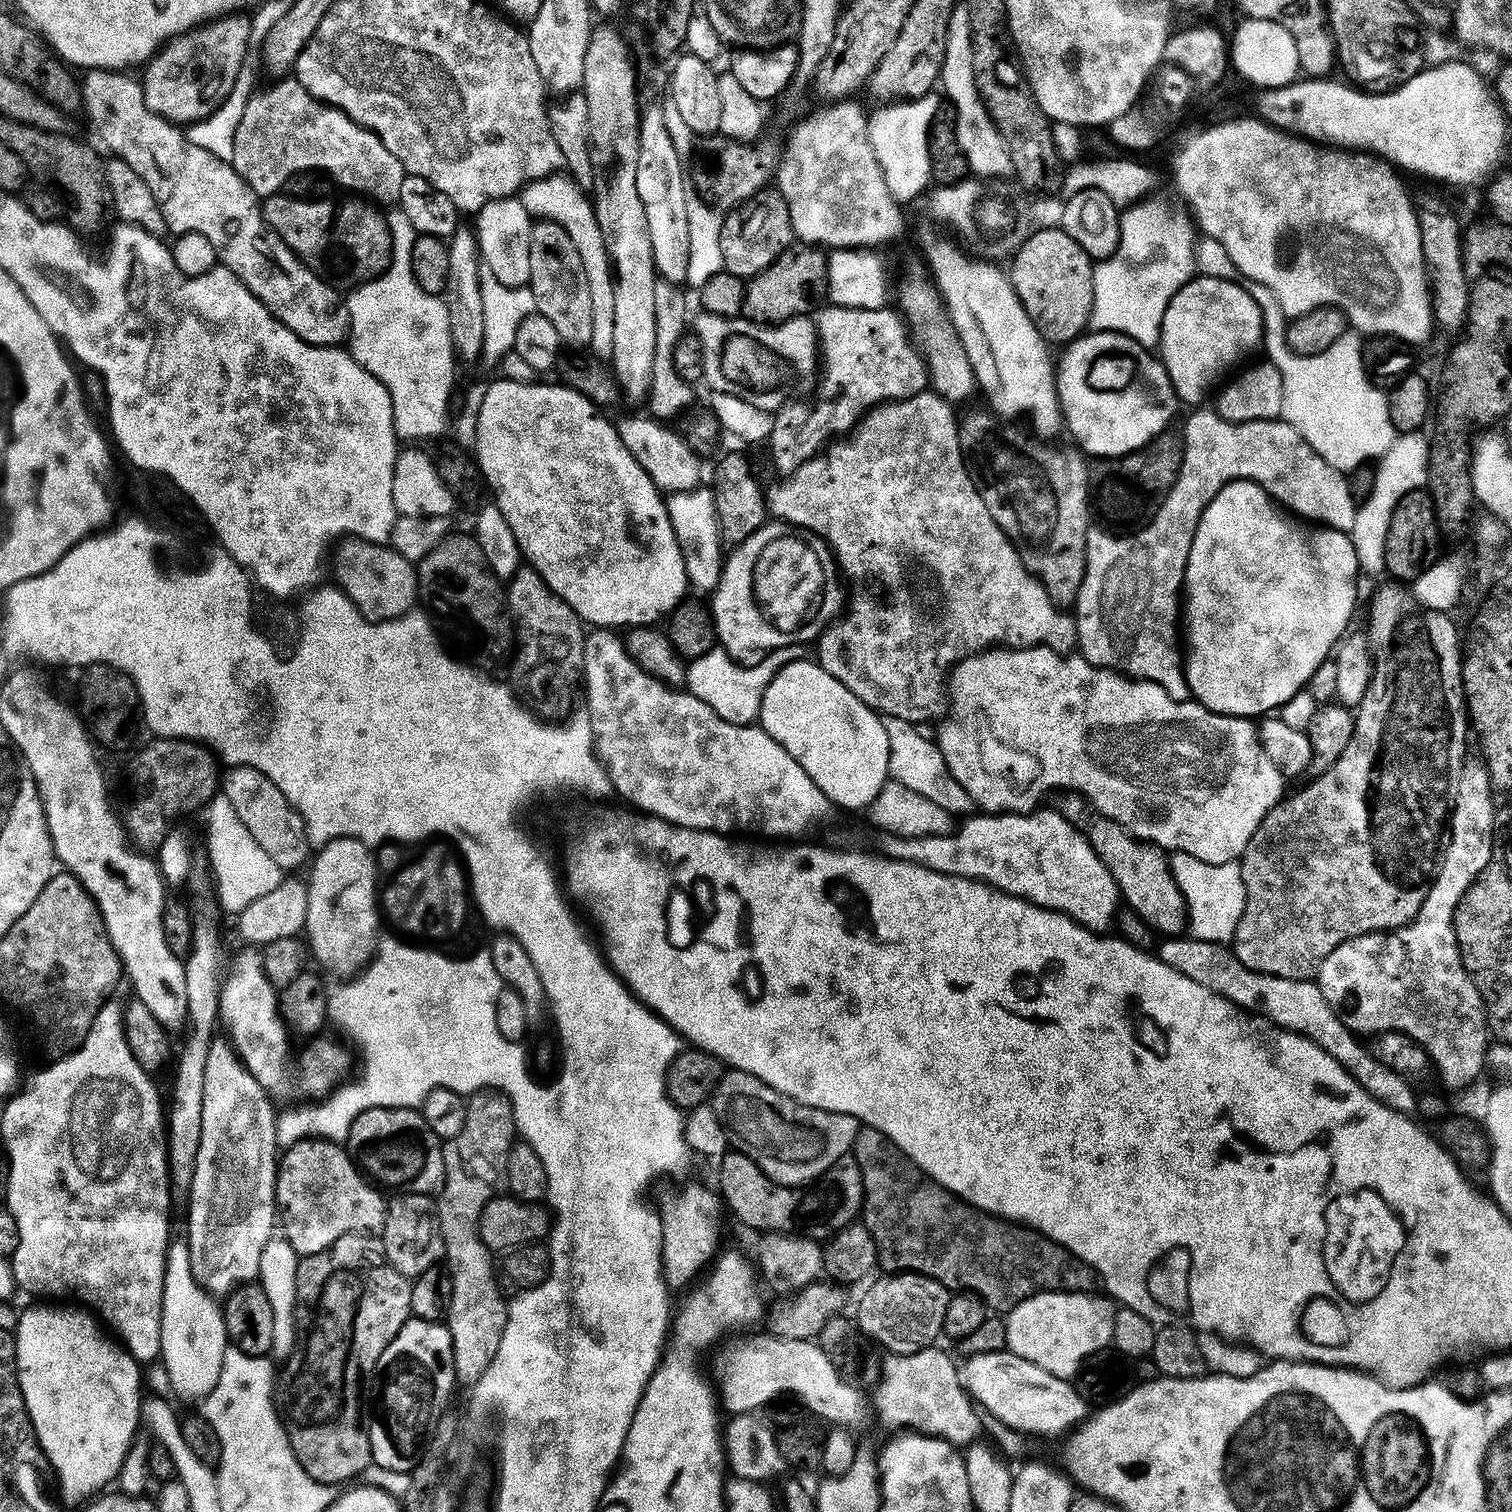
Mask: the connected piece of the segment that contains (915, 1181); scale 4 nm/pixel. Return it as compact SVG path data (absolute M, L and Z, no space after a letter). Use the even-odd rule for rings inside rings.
M867 1126L861 1127L858 1138L852 1147L851 1155L855 1156L858 1162L858 1170L862 1174L862 1186L864 1187L862 1222L866 1226L866 1230L870 1230L870 1234L874 1238L874 1242L876 1243L876 1258L879 1267L881 1269L885 1268L883 1270L885 1273L916 1272L918 1275L932 1276L942 1286L948 1288L953 1293L972 1292L976 1296L981 1296L984 1303L996 1314L1007 1314L1011 1312L1014 1306L1018 1306L1026 1298L1038 1295L1039 1292L1087 1292L1092 1294L1097 1291L1098 1277L1095 1271L1089 1271L1089 1268L1084 1267L1084 1265L1079 1265L1073 1259L1073 1255L1066 1255L1066 1250L1062 1250L1061 1247L1051 1248L1051 1246L1048 1246L1048 1240L1045 1240L1040 1235L1035 1235L1032 1232L1027 1232L1017 1227L1011 1229L1008 1227L1008 1223L998 1222L997 1219L989 1218L988 1216L979 1216L977 1212L970 1210L969 1205L965 1206L957 1203L957 1200L950 1197L941 1184L931 1180L892 1139L886 1134L879 1132L878 1129Z

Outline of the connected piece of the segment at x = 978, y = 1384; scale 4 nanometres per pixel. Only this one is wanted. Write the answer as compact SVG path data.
M1007 1350L974 1354L963 1362L965 1392L987 1415L998 1418L1018 1433L1063 1437L1089 1415L1089 1405L1078 1394L1075 1383L1050 1374L1050 1370L1042 1370L1042 1366L1034 1366L1034 1362L1026 1362L1026 1358L1018 1358L1018 1354Z

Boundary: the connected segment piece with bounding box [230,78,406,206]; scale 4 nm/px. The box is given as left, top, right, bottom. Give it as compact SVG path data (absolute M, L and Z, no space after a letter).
M280 78L277 84L269 86L265 92L256 92L244 104L244 110L239 113L240 120L237 123L236 133L233 136L233 154L230 163L236 169L240 179L256 193L257 197L267 198L275 196L281 191L280 188L295 172L329 172L338 183L344 188L349 188L349 193L359 194L361 197L367 198L369 201L375 202L377 205L385 206L384 204L395 205L400 199L400 191L402 190L402 182L406 175L402 162L398 162L398 158L394 158L394 154L390 154L390 150L386 150L386 146L367 128L363 128L361 124L356 124L345 112L341 112L338 108L333 108L329 104L323 104L321 100L316 100L311 96L306 89L300 85L299 80L295 78Z

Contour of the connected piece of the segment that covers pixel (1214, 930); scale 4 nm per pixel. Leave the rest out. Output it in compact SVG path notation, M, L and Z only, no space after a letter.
M1181 852L1171 853L1170 863L1174 882L1178 884L1178 890L1182 892L1184 902L1188 905L1187 931L1199 940L1227 945L1238 926L1238 918L1242 918L1246 902L1239 863L1231 860L1225 864L1207 864Z

